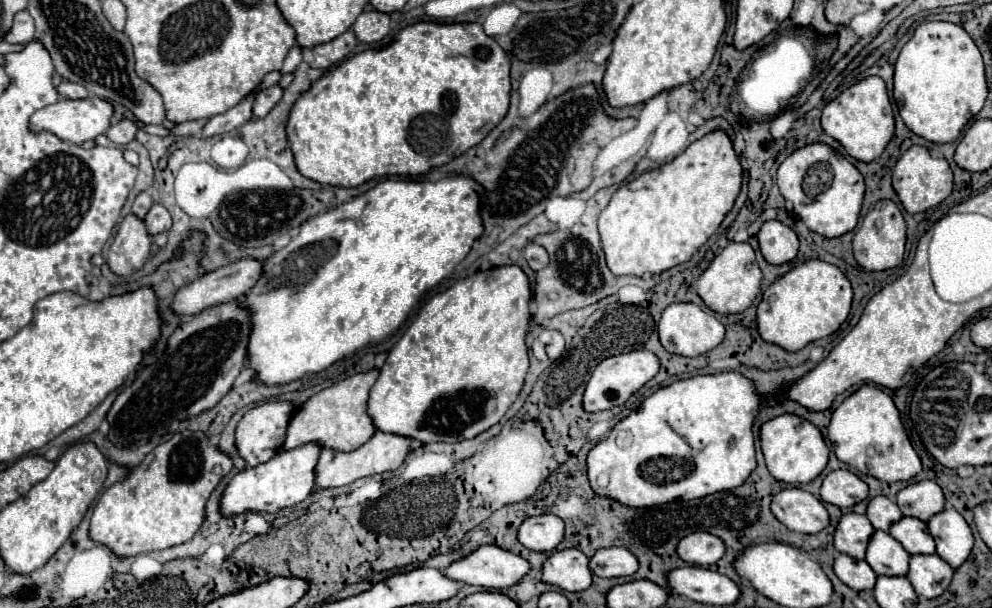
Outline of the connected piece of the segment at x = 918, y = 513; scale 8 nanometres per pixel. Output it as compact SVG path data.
M932 480L914 482L906 488L902 488L896 494L896 502L904 516L914 516L918 520L928 522L930 516L944 510L944 494L942 488Z

